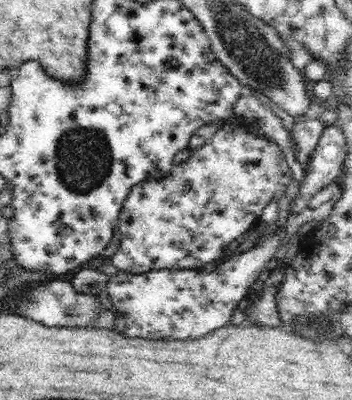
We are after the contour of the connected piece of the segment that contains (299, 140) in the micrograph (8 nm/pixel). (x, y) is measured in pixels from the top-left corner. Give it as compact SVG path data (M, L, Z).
M299 118L292 128L292 141L297 149L295 155L305 172L308 170L310 156L318 147L324 130L324 124L320 120L310 120L310 118Z

